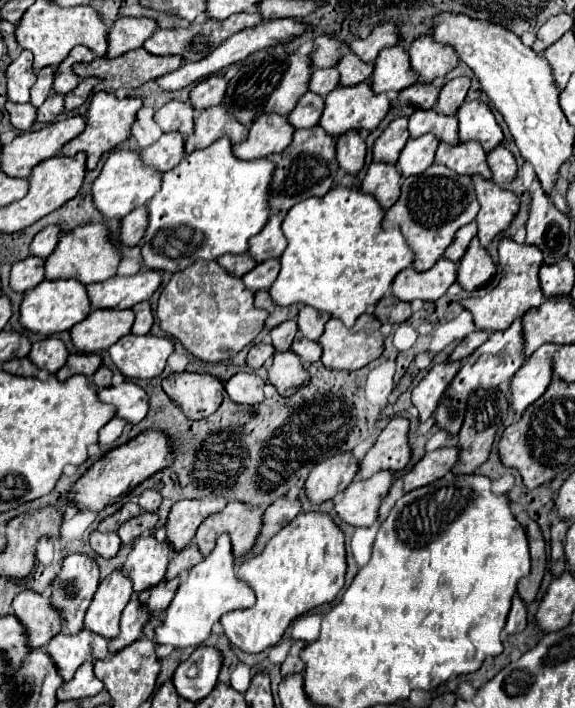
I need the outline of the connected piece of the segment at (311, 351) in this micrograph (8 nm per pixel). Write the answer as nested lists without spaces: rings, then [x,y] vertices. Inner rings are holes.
[[[298,336],[292,344],[292,350],[302,358],[304,364],[312,364],[316,360],[320,360],[322,356],[322,346],[316,340],[306,340],[304,336]]]

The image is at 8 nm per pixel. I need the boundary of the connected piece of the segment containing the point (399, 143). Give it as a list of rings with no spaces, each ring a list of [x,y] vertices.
[[[396,118],[390,122],[390,126],[382,132],[382,136],[374,144],[374,160],[380,162],[396,162],[402,148],[406,146],[410,138],[408,132],[408,118]]]

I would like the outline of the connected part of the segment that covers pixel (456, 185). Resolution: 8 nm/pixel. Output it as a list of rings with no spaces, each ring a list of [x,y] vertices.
[[[432,164],[426,172],[410,178],[402,178],[402,194],[398,202],[386,212],[384,226],[400,226],[402,234],[406,236],[410,248],[414,250],[414,268],[416,270],[430,270],[444,250],[454,240],[454,234],[468,222],[476,218],[480,204],[476,200],[472,176],[456,174],[454,170]]]

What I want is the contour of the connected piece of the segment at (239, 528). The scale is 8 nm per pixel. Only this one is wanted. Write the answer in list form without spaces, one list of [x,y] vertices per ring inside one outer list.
[[[230,500],[220,514],[214,514],[200,524],[194,536],[194,544],[202,556],[208,556],[214,548],[216,538],[226,532],[230,534],[234,558],[238,558],[252,550],[262,526],[262,514],[264,512],[260,508],[250,508],[238,500]]]

